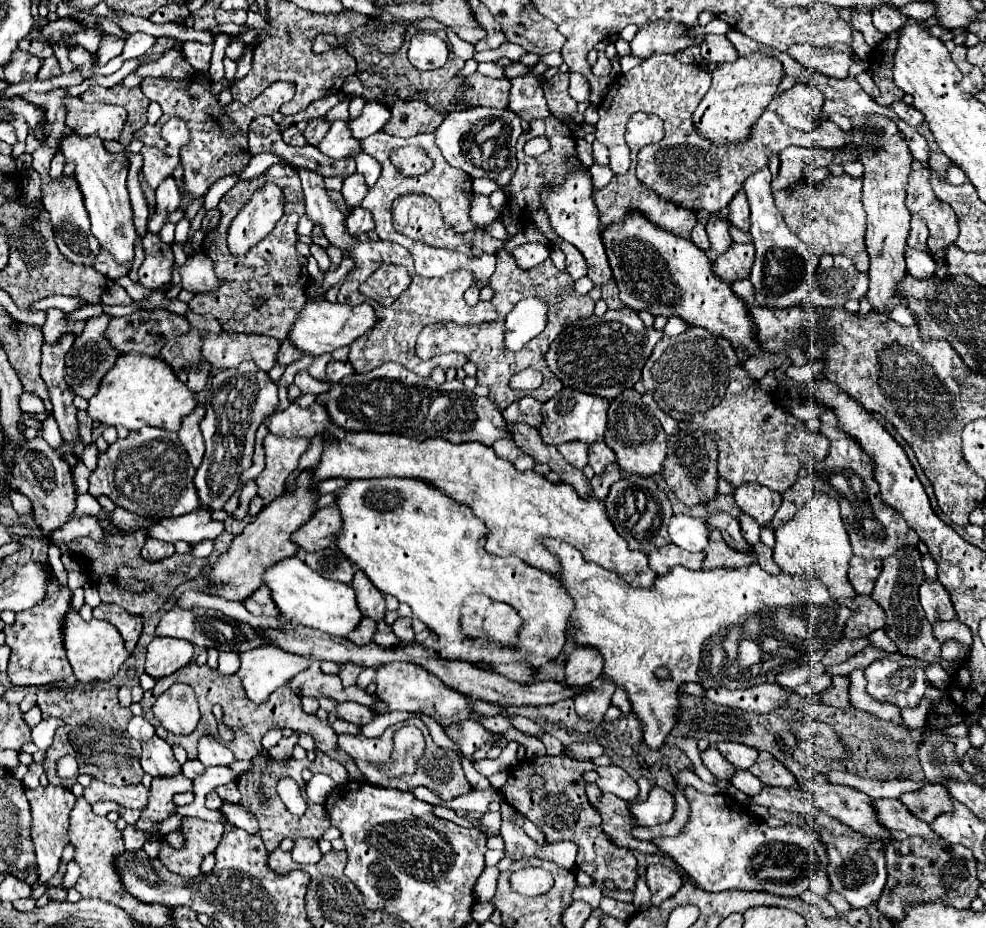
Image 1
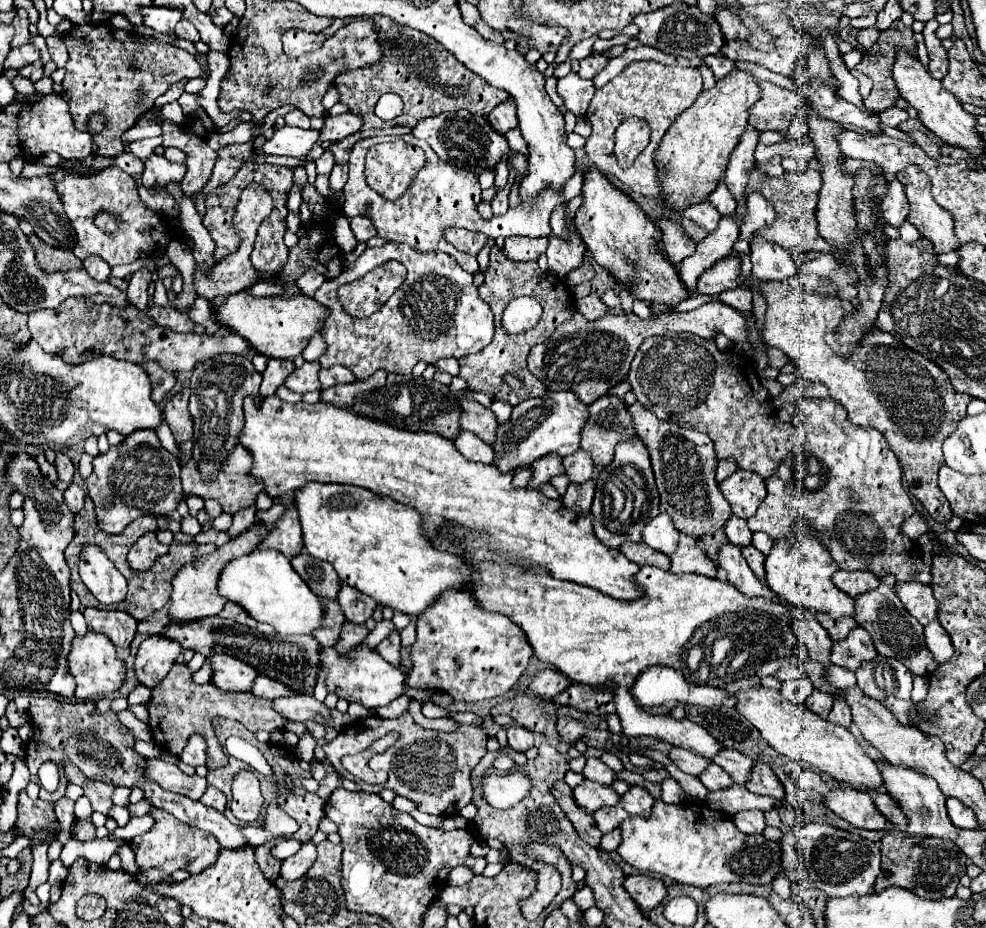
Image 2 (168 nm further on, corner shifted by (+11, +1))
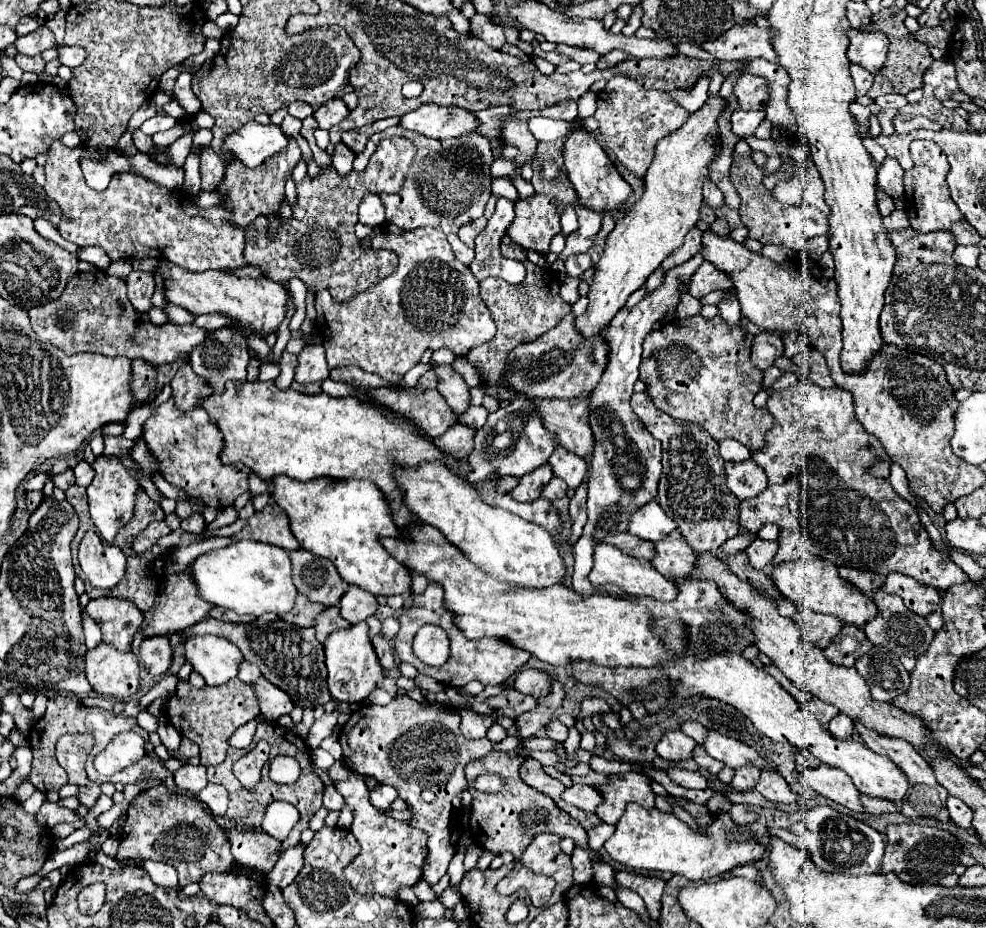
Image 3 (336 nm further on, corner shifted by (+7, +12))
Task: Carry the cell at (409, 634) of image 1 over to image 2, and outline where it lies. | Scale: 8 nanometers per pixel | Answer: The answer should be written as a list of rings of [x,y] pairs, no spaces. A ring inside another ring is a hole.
[[[392,631],[378,647],[376,653],[380,653],[390,665],[400,665],[400,635],[398,631]]]

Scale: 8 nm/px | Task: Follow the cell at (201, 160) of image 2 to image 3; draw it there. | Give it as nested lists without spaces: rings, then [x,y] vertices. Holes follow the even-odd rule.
[[[204,146],[202,156],[200,156],[202,190],[214,190],[224,176],[224,168],[226,168],[226,164],[218,158],[218,154],[210,146]]]

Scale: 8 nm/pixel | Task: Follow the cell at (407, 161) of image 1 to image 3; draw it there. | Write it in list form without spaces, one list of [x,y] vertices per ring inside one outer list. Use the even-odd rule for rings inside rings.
[[[394,136],[394,138],[384,138],[380,140],[376,152],[368,162],[368,168],[364,172],[350,172],[348,176],[338,176],[336,170],[324,170],[320,172],[314,180],[306,178],[306,188],[298,188],[298,204],[294,206],[294,218],[290,224],[282,222],[280,230],[274,240],[266,238],[266,226],[268,220],[264,216],[258,216],[248,228],[246,228],[246,248],[244,248],[244,258],[248,266],[260,268],[264,278],[270,278],[274,282],[288,282],[290,278],[300,278],[306,282],[306,286],[314,286],[316,290],[328,288],[336,304],[344,304],[352,298],[356,298],[360,292],[366,292],[376,280],[382,280],[384,276],[390,276],[398,268],[398,256],[388,250],[362,250],[358,238],[354,236],[354,226],[358,222],[358,204],[362,198],[374,190],[386,190],[388,194],[400,192],[406,180],[406,172],[410,164],[414,162],[416,156],[416,146],[412,140]]]

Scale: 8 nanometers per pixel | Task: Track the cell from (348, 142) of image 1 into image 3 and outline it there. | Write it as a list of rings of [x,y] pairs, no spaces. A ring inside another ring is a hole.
[[[252,120],[244,124],[238,132],[230,134],[222,150],[230,150],[234,158],[242,160],[250,168],[256,168],[272,154],[282,152],[286,144],[288,144],[288,136],[284,134],[282,126],[276,124],[262,126]]]

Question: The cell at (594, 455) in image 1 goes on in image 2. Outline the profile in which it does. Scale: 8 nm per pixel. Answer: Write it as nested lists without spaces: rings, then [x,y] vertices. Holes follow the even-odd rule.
[[[576,451],[572,455],[566,455],[562,459],[562,465],[566,469],[566,475],[570,479],[570,483],[586,483],[592,477],[592,459],[588,459],[588,455],[584,455],[584,451]]]

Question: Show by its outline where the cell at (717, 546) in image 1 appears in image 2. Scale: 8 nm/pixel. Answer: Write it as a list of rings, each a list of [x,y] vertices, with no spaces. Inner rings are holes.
[[[682,533],[678,541],[678,549],[668,557],[670,557],[672,573],[698,573],[706,577],[716,577],[714,563],[706,557],[698,541],[694,541],[690,535]]]

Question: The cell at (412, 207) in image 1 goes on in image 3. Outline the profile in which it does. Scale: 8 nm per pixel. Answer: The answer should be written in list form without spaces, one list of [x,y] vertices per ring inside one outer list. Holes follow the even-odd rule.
[[[480,218],[480,220],[468,222],[468,224],[464,224],[464,226],[460,228],[458,236],[460,236],[460,240],[462,240],[466,246],[474,248],[474,238],[484,230],[484,226],[486,226],[486,218]]]

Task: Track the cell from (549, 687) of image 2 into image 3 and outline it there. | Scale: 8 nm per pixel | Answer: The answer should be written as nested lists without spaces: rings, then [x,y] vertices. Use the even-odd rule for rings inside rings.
[[[526,668],[516,676],[514,688],[522,694],[530,694],[534,698],[544,698],[548,692],[552,692],[552,678],[544,670]]]

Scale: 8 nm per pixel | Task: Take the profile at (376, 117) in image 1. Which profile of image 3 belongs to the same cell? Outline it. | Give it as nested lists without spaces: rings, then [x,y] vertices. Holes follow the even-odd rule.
[[[340,98],[328,100],[324,106],[320,106],[314,112],[314,118],[318,120],[318,126],[324,130],[330,130],[332,126],[340,124],[340,120],[344,120],[350,114],[350,110],[346,108],[346,104]]]

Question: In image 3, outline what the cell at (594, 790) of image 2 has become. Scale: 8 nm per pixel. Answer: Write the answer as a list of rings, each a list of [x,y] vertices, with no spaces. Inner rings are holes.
[[[572,784],[570,788],[566,788],[562,792],[562,800],[566,800],[568,804],[574,804],[574,806],[580,806],[586,812],[594,812],[596,806],[600,806],[604,802],[604,796],[600,796],[600,792],[596,792],[596,786]]]

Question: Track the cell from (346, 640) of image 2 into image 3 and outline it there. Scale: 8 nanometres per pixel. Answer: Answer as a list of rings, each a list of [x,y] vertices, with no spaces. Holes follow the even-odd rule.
[[[332,606],[328,608],[326,612],[322,612],[318,618],[316,618],[316,638],[320,642],[324,642],[334,630],[340,630],[340,628],[350,628],[346,624],[346,620],[340,616],[340,608],[338,606]]]

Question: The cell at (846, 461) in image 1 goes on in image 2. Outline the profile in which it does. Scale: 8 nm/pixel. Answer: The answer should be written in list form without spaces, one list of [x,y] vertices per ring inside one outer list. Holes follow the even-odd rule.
[[[832,397],[826,399],[800,399],[796,403],[800,409],[798,427],[804,431],[802,451],[794,449],[790,455],[782,459],[776,473],[766,479],[768,495],[758,507],[756,515],[748,519],[748,527],[752,533],[764,531],[772,539],[788,539],[792,533],[814,535],[824,547],[830,551],[832,559],[840,569],[846,571],[870,571],[878,577],[894,575],[896,581],[918,581],[930,585],[932,567],[922,561],[920,547],[914,549],[914,541],[902,535],[900,525],[912,513],[916,513],[908,493],[902,487],[902,467],[892,455],[886,439],[876,429],[854,427],[848,421],[846,409]]]

